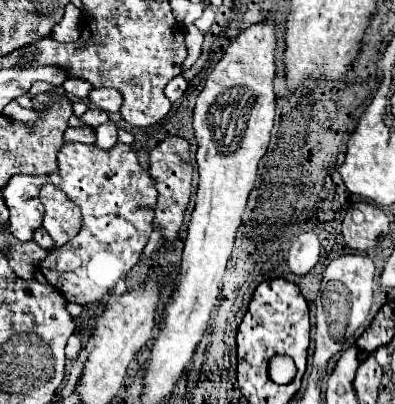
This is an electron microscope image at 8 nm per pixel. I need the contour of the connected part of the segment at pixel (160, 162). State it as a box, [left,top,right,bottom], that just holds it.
[149,136,193,244]

